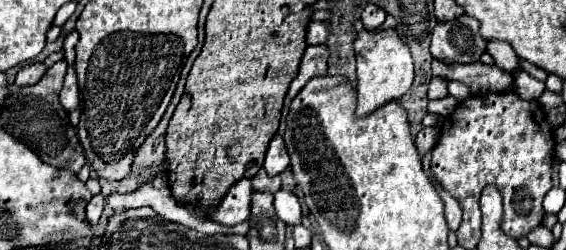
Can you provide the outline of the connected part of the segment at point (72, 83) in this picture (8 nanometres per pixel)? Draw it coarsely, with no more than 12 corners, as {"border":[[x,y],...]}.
{"border":[[74,65],[68,67],[60,103],[66,111],[79,108],[80,89]]}

